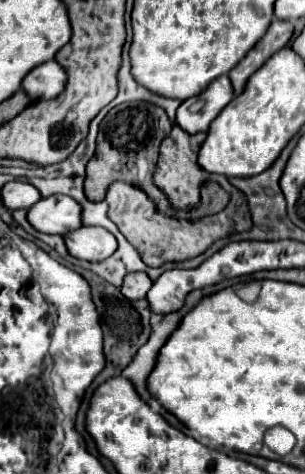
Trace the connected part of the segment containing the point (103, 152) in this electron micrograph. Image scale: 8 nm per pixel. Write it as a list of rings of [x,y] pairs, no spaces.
[[[130,101],[130,103],[122,103],[114,109],[110,109],[110,113],[100,123],[96,153],[86,167],[86,181],[84,181],[86,197],[90,201],[102,201],[106,197],[108,187],[114,181],[126,181],[126,183],[142,189],[154,201],[158,213],[164,213],[164,215],[170,215],[176,219],[192,219],[192,221],[202,219],[206,215],[220,213],[228,205],[228,193],[214,181],[208,181],[202,187],[202,203],[192,211],[174,211],[172,207],[168,207],[166,195],[160,193],[160,189],[156,189],[156,185],[152,183],[154,161],[158,159],[158,147],[160,147],[162,139],[166,137],[166,133],[170,133],[170,129],[172,129],[172,123],[170,123],[166,111],[148,101]]]

